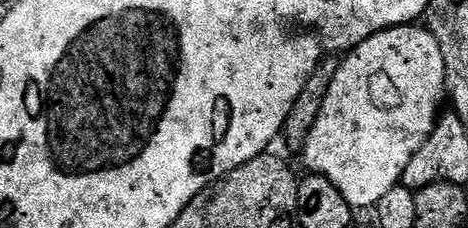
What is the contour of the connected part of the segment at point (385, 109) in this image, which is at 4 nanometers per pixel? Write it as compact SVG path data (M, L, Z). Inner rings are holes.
M411 23L409 25L397 25L391 29L374 33L368 40L360 43L355 49L350 50L341 58L336 75L328 87L324 107L320 107L320 115L300 149L303 159L306 160L307 167L310 168L307 170L311 174L328 178L340 191L340 195L344 195L344 199L351 209L355 211L361 211L361 209L373 210L378 201L384 199L384 195L388 195L388 191L392 191L392 187L400 184L404 175L404 167L408 167L408 163L412 163L412 155L416 155L416 151L420 151L420 147L429 139L430 133L434 129L434 124L439 119L440 110L443 108L443 106L441 107L442 100L445 102L447 97L446 64L444 63L442 48L438 40L430 34L429 29L421 24Z

